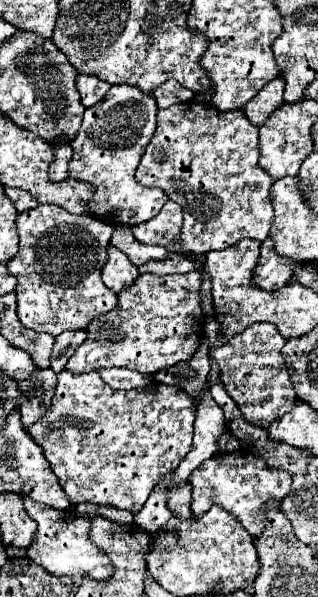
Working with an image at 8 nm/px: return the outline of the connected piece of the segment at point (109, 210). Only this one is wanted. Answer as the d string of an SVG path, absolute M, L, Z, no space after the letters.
M112 86L102 102L86 108L82 126L70 142L74 154L68 162L68 178L90 184L94 196L88 200L88 212L112 226L136 226L154 218L164 202L166 192L160 188L144 188L136 182L134 170L144 154L144 148L156 130L156 100L142 94L134 86Z

